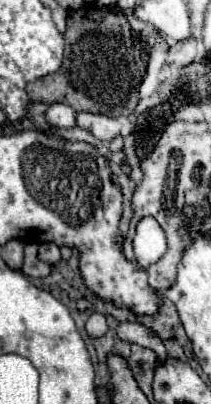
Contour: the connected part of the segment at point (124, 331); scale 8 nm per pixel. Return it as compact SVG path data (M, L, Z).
M121 322L117 326L117 336L123 341L153 348L160 360L165 360L165 356L167 356L161 338L155 332L151 332L147 326L143 326L143 324L137 324L137 322Z

